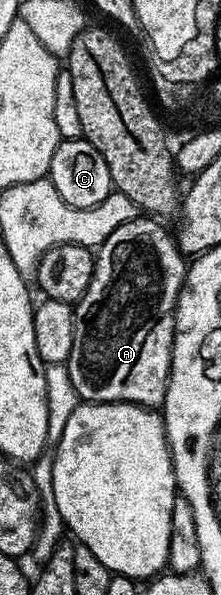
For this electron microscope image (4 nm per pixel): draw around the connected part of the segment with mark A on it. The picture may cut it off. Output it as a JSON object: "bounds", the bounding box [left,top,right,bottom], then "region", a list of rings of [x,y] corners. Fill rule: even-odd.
{"bounds":[64,216,188,408],"region":[[[150,216],[136,217],[131,222],[120,224],[120,228],[116,228],[116,232],[112,232],[112,236],[108,236],[108,240],[104,240],[101,246],[97,247],[92,280],[88,284],[84,296],[74,306],[76,333],[72,335],[72,352],[64,364],[68,376],[72,380],[72,388],[76,388],[78,397],[83,403],[131,402],[137,406],[158,408],[166,401],[166,389],[170,383],[170,365],[172,364],[172,348],[174,346],[174,313],[178,307],[178,297],[182,287],[186,284],[188,262],[182,251],[178,249],[175,235],[171,231],[169,234],[161,225],[165,226],[161,221]]]}

